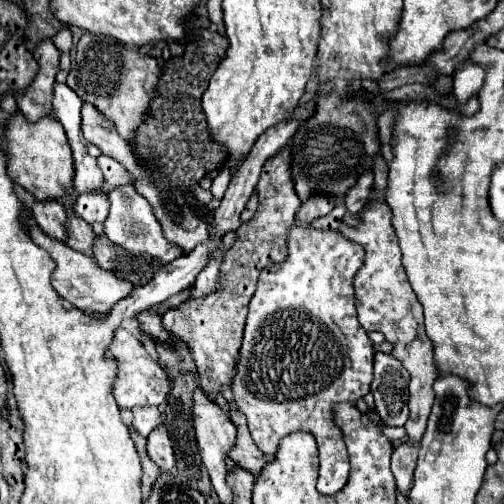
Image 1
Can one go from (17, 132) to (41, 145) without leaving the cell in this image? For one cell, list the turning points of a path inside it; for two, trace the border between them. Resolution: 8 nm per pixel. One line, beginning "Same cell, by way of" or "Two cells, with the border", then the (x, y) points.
Same cell, by way of (19, 136)

